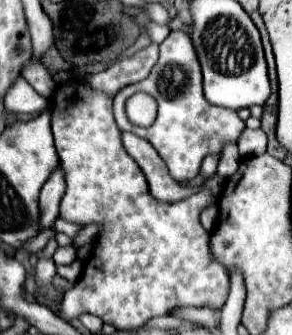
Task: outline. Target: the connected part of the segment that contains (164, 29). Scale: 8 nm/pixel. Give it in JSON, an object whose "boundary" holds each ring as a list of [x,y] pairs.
{"boundary":[[[149,21],[147,25],[145,25],[145,31],[147,31],[147,35],[149,35],[149,39],[152,42],[160,44],[163,42],[163,39],[169,35],[169,27],[167,25],[159,25],[159,23],[153,23],[153,21]]]}

